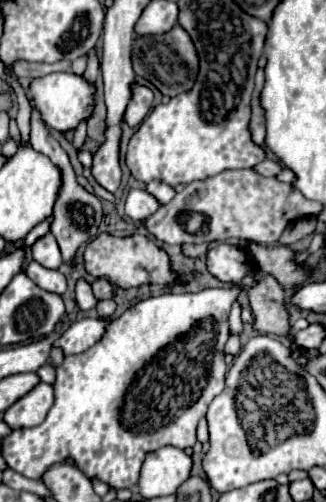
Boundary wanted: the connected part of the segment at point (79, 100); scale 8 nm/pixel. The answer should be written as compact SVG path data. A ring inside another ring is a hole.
M50 73L46 77L34 79L28 87L30 103L42 113L46 125L54 131L76 131L80 121L88 121L94 113L96 85L88 83L84 75L76 73Z

